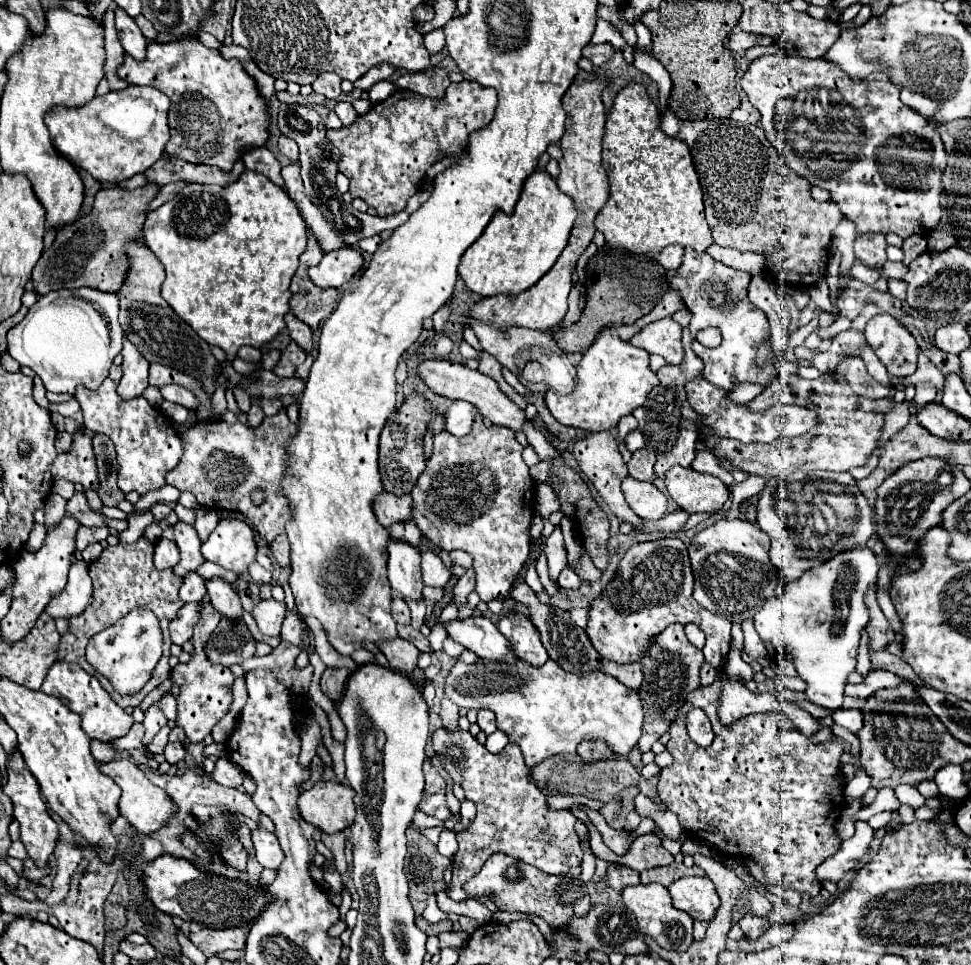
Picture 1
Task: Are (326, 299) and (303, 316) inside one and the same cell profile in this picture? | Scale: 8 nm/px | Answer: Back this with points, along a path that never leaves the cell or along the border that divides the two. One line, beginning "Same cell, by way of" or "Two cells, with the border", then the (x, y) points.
Same cell, by way of (314, 308)

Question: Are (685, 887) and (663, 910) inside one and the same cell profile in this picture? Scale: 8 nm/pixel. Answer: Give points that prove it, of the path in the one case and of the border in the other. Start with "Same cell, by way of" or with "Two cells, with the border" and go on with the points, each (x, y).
Two cells, with the border (668, 888), (672, 897), (672, 904), (674, 905), (674, 908), (677, 908), (678, 910), (685, 912), (688, 916), (692, 917), (692, 920), (695, 921)

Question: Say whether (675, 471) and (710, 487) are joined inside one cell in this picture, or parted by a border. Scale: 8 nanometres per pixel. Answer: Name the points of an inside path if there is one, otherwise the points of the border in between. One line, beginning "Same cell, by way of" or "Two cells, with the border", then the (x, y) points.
Same cell, by way of (683, 473)

